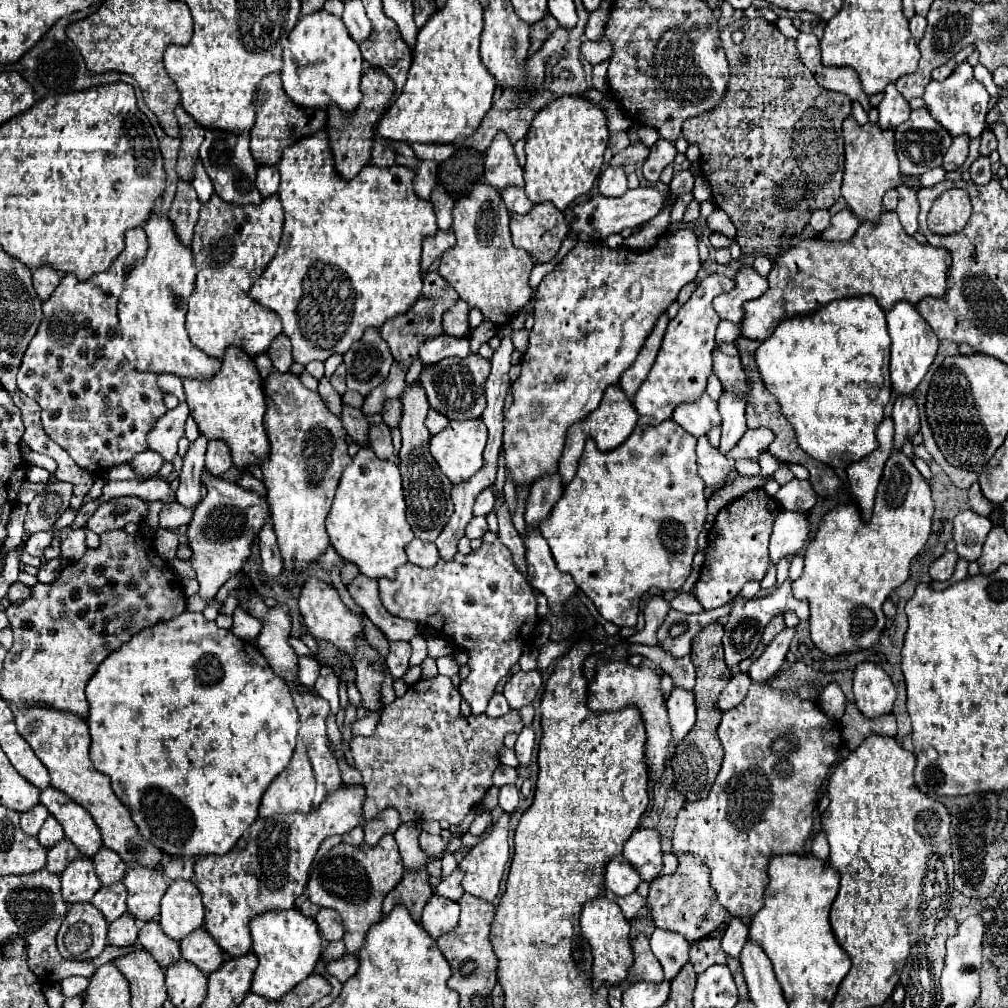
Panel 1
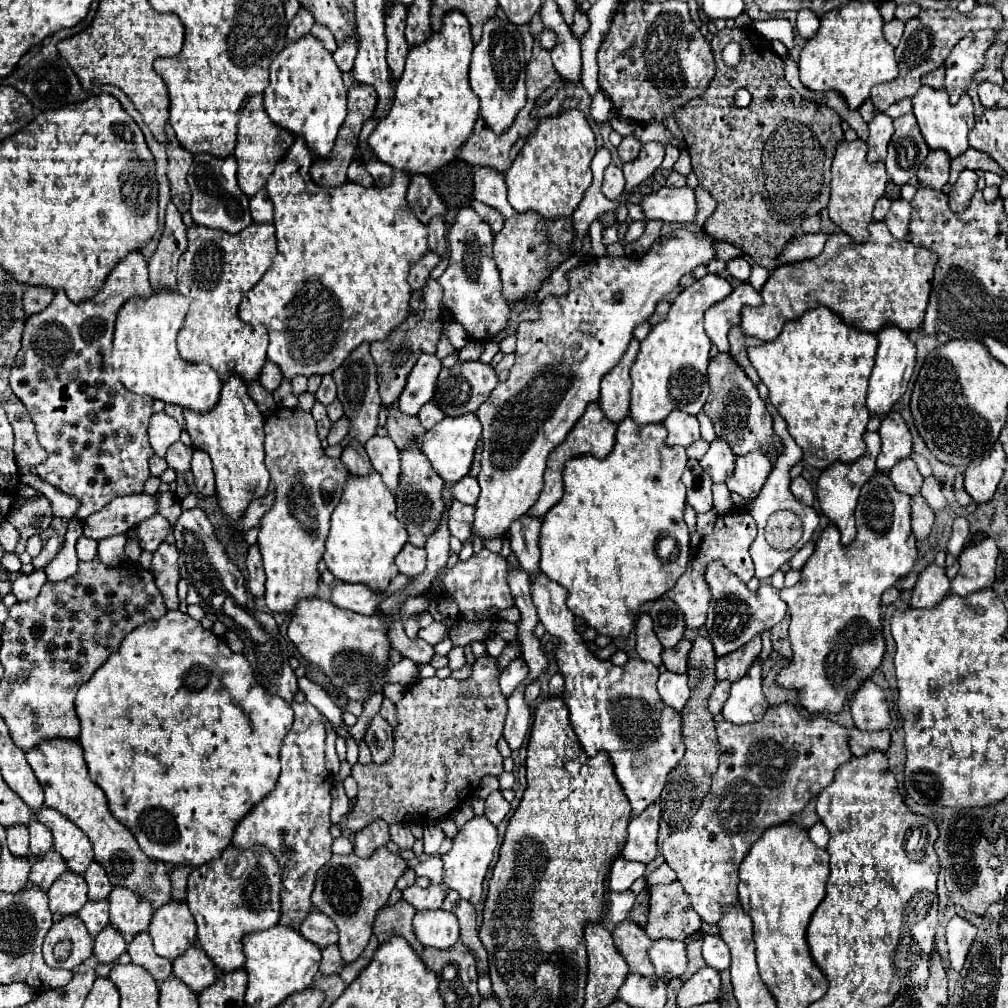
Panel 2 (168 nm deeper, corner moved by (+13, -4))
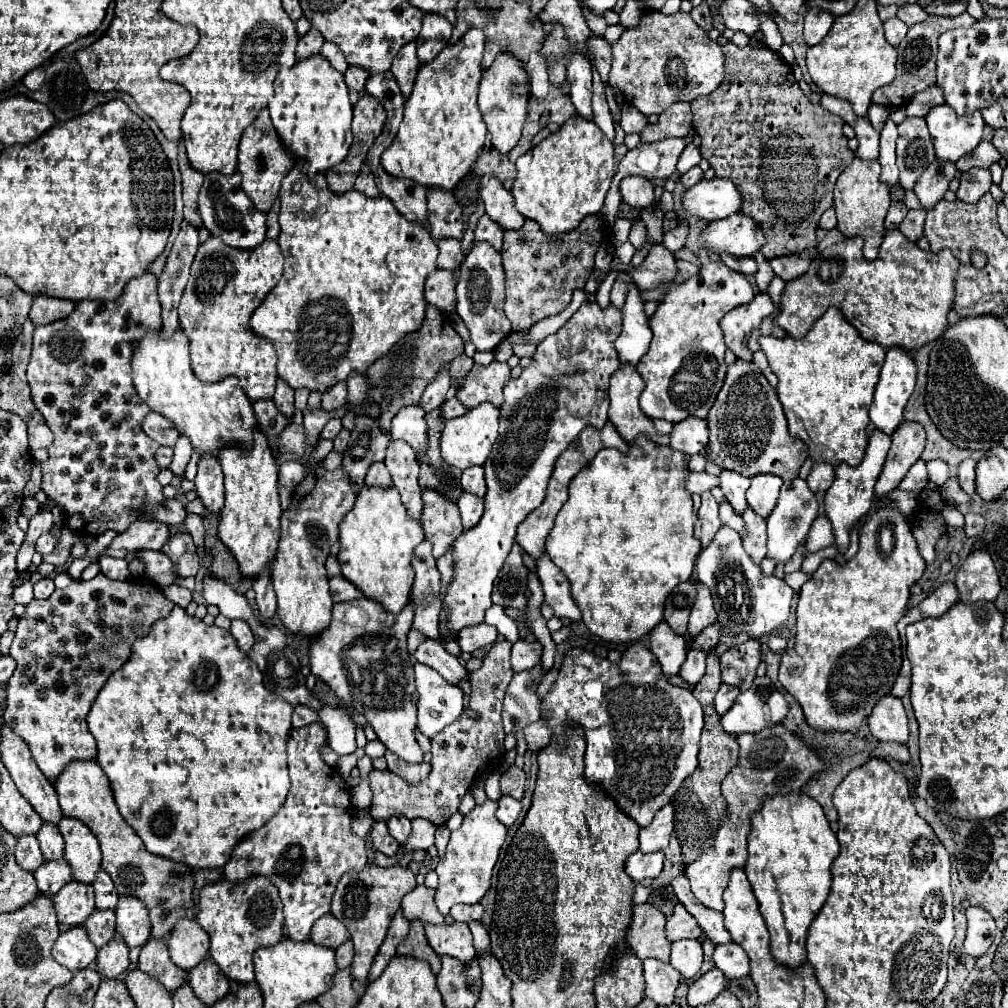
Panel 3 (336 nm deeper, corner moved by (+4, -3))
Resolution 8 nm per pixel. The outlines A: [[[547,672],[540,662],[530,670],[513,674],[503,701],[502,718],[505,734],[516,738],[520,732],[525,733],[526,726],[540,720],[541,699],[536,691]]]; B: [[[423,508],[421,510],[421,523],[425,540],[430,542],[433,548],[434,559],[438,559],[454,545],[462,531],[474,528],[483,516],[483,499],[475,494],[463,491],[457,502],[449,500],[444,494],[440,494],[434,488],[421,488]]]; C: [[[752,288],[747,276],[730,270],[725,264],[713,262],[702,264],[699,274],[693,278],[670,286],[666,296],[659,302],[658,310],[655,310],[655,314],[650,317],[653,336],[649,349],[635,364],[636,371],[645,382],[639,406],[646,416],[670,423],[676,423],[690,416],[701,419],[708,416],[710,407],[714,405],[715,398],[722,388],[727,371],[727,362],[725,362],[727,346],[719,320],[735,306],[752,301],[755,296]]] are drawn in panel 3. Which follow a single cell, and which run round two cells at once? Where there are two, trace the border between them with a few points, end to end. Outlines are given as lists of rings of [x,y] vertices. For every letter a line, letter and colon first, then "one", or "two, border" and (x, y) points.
A: one
B: two, border (457, 502), (461, 525), (464, 529)
C: one

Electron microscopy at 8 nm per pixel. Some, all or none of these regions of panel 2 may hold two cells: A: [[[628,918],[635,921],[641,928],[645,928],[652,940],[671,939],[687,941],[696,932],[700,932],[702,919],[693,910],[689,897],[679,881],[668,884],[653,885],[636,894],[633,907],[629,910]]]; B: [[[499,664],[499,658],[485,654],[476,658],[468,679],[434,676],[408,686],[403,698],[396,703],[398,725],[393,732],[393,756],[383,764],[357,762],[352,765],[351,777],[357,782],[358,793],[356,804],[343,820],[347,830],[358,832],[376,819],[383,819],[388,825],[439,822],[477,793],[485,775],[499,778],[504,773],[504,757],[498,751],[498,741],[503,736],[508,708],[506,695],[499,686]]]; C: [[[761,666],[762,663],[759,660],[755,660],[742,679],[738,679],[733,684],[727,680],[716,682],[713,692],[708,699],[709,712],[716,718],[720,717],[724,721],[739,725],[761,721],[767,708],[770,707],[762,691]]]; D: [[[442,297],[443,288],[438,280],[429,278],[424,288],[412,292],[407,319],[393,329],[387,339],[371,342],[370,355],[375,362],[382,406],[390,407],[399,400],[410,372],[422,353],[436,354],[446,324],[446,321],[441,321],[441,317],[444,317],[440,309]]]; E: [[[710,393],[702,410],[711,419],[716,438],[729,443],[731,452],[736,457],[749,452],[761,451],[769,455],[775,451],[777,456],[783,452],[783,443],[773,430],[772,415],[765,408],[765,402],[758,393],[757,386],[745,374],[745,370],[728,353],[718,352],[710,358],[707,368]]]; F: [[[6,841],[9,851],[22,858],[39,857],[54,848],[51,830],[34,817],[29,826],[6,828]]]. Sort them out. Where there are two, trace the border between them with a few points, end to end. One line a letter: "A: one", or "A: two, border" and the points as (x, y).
A: two, border (649, 887), (648, 914), (645, 927)
B: one
C: two, border (732, 684), (728, 697), (719, 713), (720, 716)
D: one
E: one
F: two, border (28, 826), (28, 850), (31, 857)

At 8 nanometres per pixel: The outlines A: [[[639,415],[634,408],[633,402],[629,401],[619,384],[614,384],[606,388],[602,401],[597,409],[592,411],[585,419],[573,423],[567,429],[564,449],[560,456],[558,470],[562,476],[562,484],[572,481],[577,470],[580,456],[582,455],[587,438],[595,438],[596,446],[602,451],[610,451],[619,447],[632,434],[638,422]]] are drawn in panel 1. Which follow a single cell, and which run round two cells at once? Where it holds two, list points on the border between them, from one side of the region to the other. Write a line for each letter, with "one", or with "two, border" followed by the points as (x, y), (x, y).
A: one

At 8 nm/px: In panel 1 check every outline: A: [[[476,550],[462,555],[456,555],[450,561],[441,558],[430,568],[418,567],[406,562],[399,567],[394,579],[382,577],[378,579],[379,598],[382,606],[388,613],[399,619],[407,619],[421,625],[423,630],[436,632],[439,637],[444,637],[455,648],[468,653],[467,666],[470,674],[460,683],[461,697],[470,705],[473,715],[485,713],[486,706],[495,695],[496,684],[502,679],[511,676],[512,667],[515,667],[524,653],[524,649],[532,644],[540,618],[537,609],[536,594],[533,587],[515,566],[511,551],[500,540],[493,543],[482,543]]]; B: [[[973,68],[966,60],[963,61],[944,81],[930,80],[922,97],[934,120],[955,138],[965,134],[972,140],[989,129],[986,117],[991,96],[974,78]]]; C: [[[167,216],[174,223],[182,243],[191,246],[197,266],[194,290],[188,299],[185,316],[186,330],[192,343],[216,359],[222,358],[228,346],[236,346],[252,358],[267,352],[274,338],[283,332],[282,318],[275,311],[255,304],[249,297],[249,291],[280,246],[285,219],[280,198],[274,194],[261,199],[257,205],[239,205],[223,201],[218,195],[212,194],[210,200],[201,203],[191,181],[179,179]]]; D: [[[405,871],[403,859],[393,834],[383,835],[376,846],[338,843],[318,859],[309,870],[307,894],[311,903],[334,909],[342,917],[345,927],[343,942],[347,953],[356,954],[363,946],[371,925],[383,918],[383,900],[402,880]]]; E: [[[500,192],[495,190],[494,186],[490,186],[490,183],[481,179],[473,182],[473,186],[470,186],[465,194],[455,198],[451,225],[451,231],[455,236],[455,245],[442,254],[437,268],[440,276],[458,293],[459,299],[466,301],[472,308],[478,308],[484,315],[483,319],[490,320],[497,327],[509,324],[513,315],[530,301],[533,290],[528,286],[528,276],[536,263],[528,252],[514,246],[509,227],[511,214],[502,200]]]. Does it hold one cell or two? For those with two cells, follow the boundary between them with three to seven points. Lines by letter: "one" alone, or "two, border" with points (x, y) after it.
A: one
B: one
C: two, border (202, 203), (199, 208), (197, 221), (193, 226), (191, 245)
D: one
E: one

